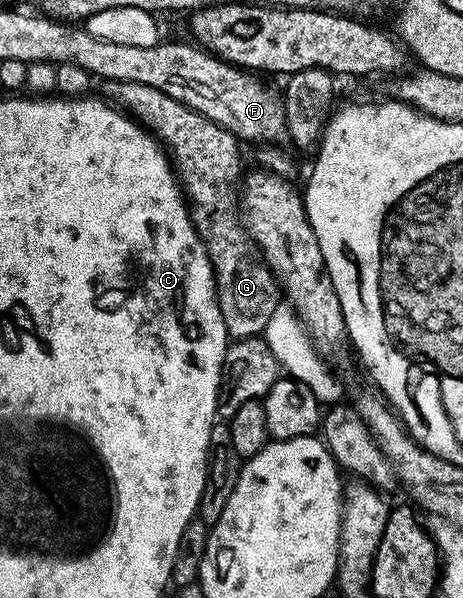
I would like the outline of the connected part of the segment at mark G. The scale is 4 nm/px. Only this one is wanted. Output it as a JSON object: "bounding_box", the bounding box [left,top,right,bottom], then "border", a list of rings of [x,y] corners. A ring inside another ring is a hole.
{"bounding_box":[102,81,282,338],"border":[[[105,81],[102,88],[105,93],[103,96],[111,104],[127,111],[133,121],[140,122],[164,146],[168,160],[172,162],[176,179],[180,182],[184,200],[188,202],[188,216],[192,218],[192,226],[196,228],[196,234],[200,236],[200,242],[208,252],[216,276],[216,302],[222,311],[222,323],[226,323],[229,338],[261,336],[266,323],[270,323],[270,315],[274,315],[274,311],[282,304],[282,290],[271,267],[260,256],[259,249],[252,244],[252,239],[240,220],[238,186],[242,181],[241,142],[228,129],[223,129],[218,123],[206,119],[206,115],[186,107],[186,103],[178,103],[178,99],[170,99],[170,95],[157,91],[155,87],[146,87],[146,83]]]}

